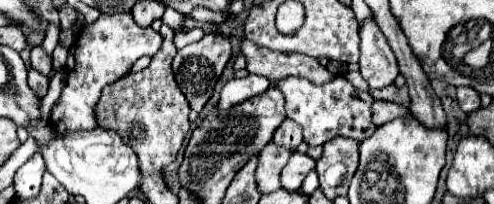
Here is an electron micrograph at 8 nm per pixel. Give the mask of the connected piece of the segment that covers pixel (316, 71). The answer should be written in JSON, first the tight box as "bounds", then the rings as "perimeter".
{"bounds":[240,38,332,84],"perimeter":[[[246,38],[242,40],[240,50],[246,56],[246,70],[266,76],[270,82],[282,80],[290,74],[308,78],[312,84],[326,84],[332,78],[332,72],[320,66],[316,58],[304,54],[272,52],[268,48],[260,48],[258,44],[252,44]]]}

